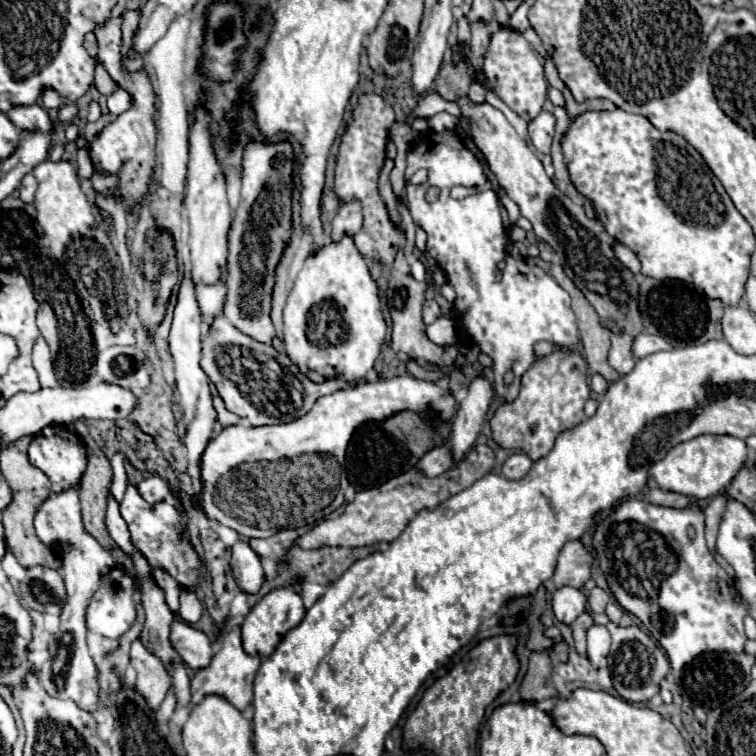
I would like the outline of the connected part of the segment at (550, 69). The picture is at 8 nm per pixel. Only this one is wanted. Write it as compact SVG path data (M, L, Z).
M545 57L543 65L545 65L545 77L547 77L549 85L551 85L551 87L557 87L559 91L565 91L565 85L563 85L563 81L559 79L559 73L557 73L557 69L555 69L553 61L551 61L549 57Z

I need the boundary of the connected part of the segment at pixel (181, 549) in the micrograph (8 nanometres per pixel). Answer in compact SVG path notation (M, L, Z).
M127 483L127 491L125 491L125 497L121 501L121 515L129 525L133 545L147 557L151 567L163 567L181 585L185 585L187 589L193 591L197 587L197 581L199 581L199 569L197 567L201 565L201 561L199 561L197 553L193 551L189 539L183 535L183 523L181 523L181 517L177 517L175 505L166 501L155 504L147 503L139 495L137 487Z

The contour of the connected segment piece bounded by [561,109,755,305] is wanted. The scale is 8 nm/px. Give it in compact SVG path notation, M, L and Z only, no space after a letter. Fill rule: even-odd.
M615 109L615 111L587 111L583 115L579 115L571 127L567 129L565 137L561 139L561 147L563 147L563 155L565 155L565 163L567 163L567 169L569 169L569 175L571 175L571 183L577 187L577 191L587 197L593 207L595 207L595 215L597 219L603 223L605 231L617 239L619 243L627 245L641 261L641 273L647 275L647 277L653 277L653 279L679 279L679 281L689 281L689 283L695 283L697 287L701 287L707 297L713 297L713 299L721 299L725 305L737 305L741 295L743 295L743 287L745 287L745 281L749 277L749 259L751 259L751 253L755 249L755 237L753 237L753 231L751 231L751 225L743 219L743 215L735 209L735 205L731 203L729 195L725 193L723 185L719 183L719 179L709 171L709 167L705 165L703 157L695 151L693 145L689 145L681 135L673 133L673 131L659 131L657 127L653 127L653 123L643 117L643 115L633 115L633 113L627 113L623 109Z

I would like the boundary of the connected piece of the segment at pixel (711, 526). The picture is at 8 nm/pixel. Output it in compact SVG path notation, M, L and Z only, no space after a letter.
M723 495L715 497L705 507L705 539L707 539L707 547L711 549L711 553L715 553L715 537L717 537L717 529L719 529L723 509L725 509L725 497Z

